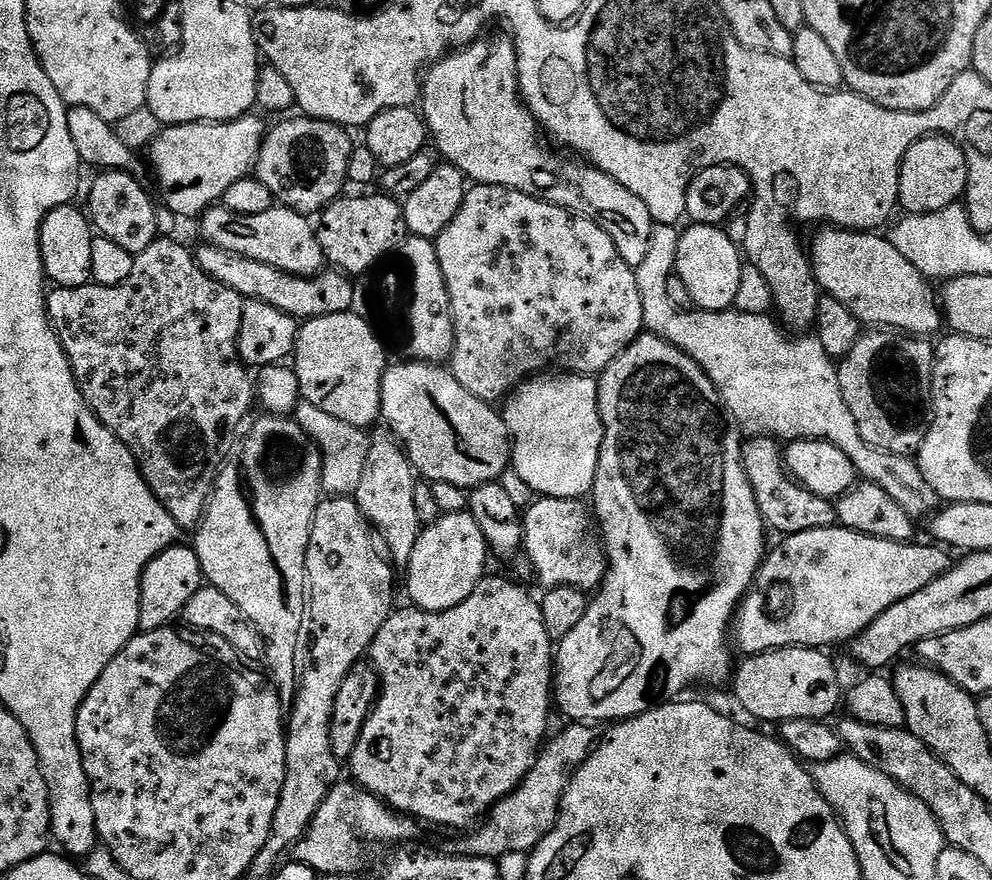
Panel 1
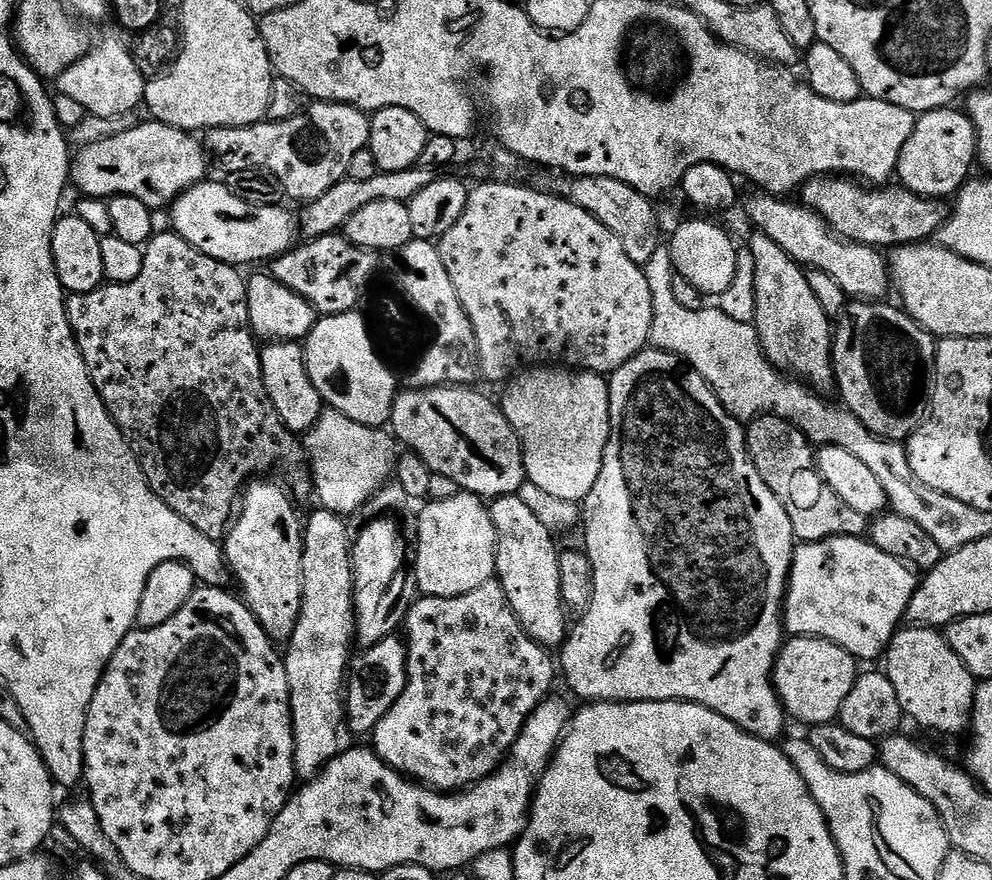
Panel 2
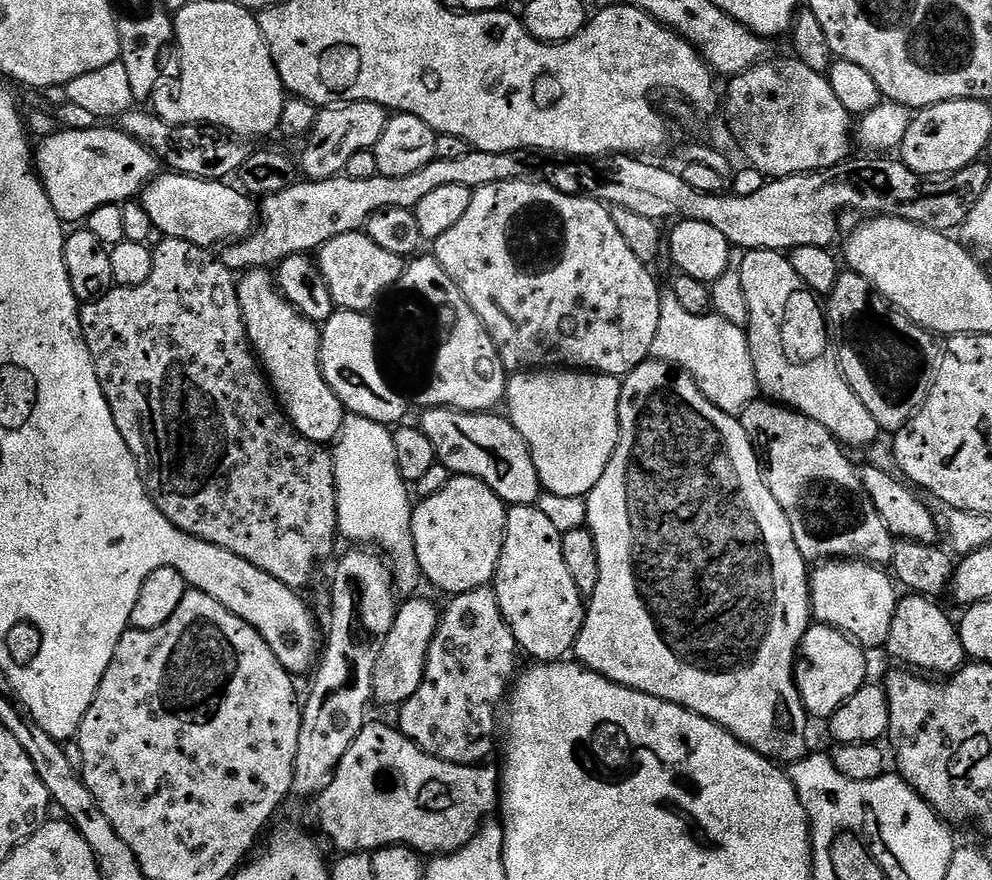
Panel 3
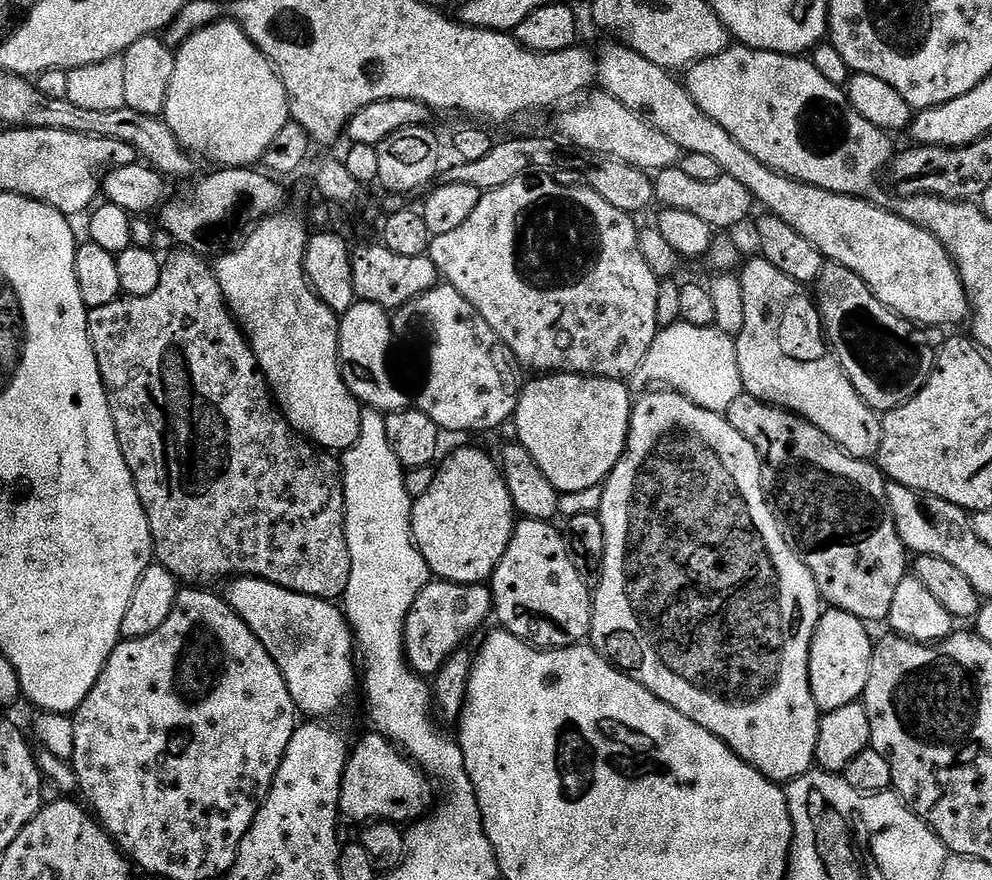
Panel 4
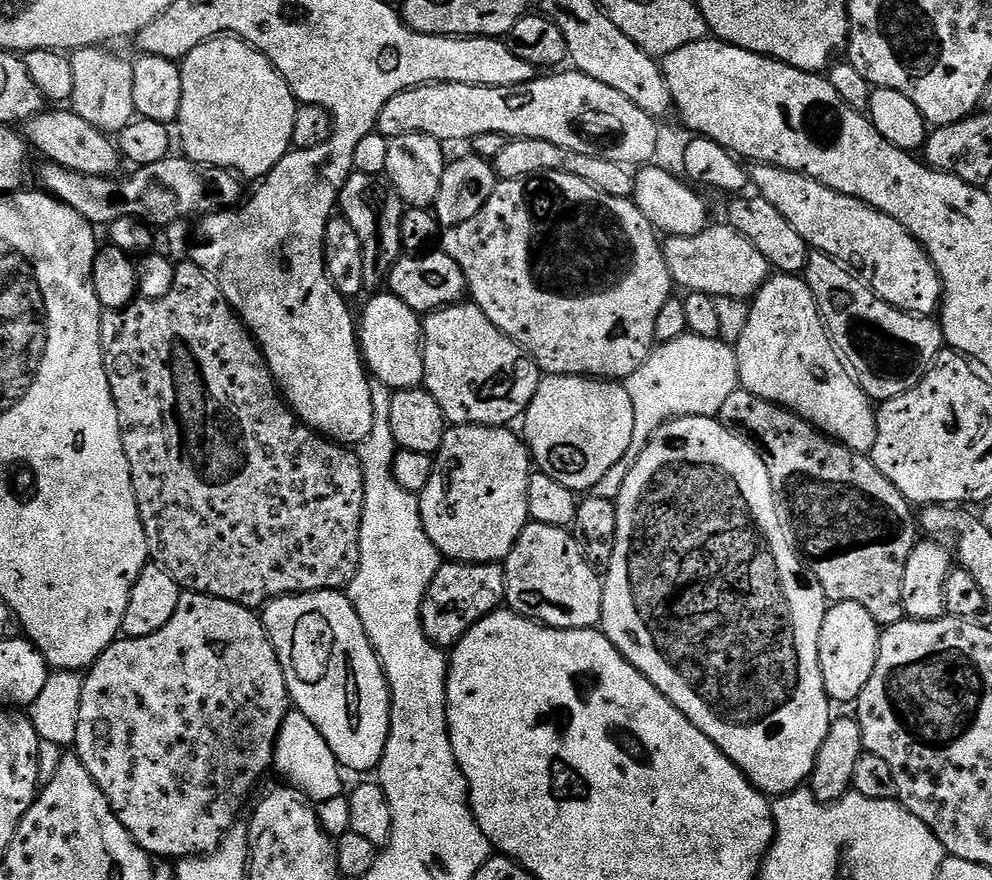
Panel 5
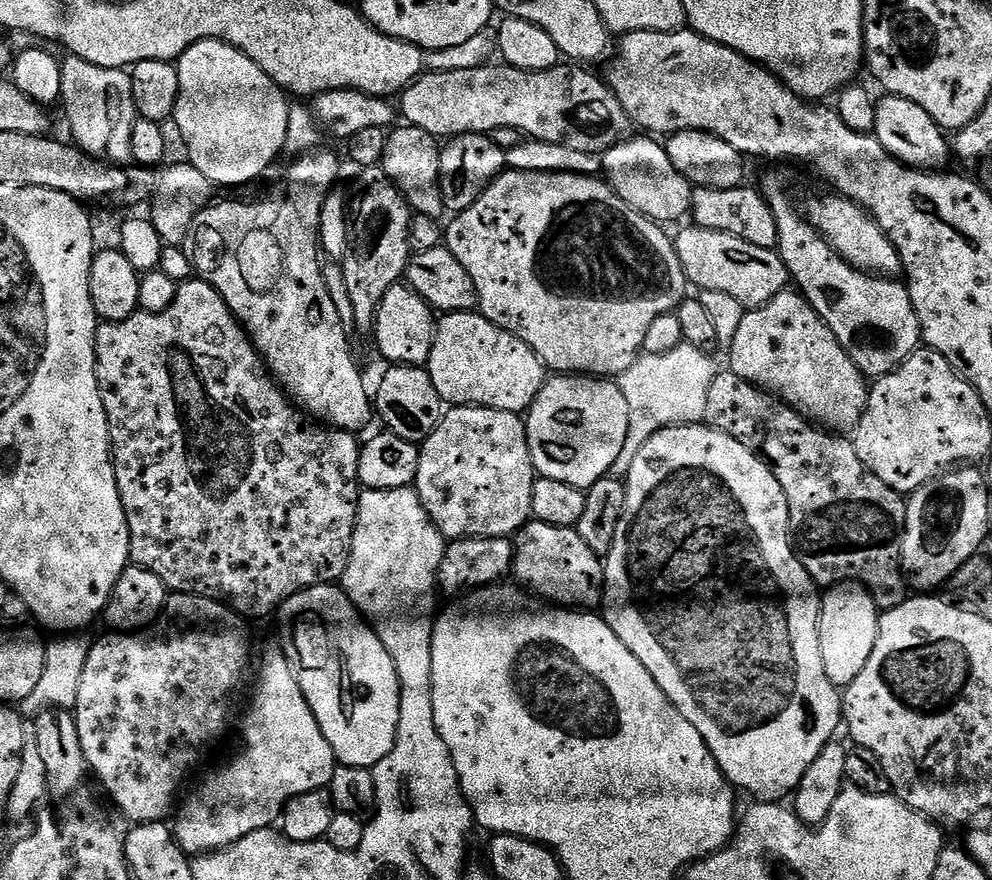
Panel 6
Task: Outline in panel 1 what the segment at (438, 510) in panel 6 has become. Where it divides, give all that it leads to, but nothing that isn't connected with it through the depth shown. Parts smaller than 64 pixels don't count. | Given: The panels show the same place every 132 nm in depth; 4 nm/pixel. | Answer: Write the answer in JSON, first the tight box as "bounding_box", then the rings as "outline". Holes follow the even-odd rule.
{"bounding_box":[406,512,490,612],"outline":[[[467,512],[442,514],[421,531],[406,565],[408,596],[415,607],[427,612],[450,610],[474,594],[478,582],[486,575],[490,549],[478,522]]]}

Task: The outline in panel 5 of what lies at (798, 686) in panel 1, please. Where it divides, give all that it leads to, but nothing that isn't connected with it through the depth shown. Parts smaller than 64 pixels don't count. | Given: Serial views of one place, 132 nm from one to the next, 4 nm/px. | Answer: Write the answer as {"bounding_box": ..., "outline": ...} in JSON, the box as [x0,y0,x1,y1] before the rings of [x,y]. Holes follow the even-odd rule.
{"bounding_box":[818,602,881,705],"outline":[[[836,602],[829,607],[826,618],[822,622],[822,632],[818,634],[818,662],[829,701],[837,705],[838,703],[851,705],[860,697],[866,682],[870,682],[870,674],[874,674],[874,666],[880,649],[881,631],[881,625],[876,624],[874,618],[870,618],[870,614],[866,614],[866,610],[858,606],[858,602]]]}

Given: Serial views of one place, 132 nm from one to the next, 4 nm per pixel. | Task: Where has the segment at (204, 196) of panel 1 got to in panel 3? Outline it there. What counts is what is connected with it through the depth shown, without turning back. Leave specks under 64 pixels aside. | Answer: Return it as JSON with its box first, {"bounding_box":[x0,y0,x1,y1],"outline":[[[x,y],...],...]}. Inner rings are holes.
{"bounding_box":[34,126,162,226],"outline":[[[97,126],[90,130],[64,128],[56,131],[39,141],[34,152],[34,163],[36,174],[44,183],[58,218],[68,226],[79,225],[76,224],[79,220],[94,215],[107,204],[120,206],[139,197],[162,168],[150,149],[116,126]]]}

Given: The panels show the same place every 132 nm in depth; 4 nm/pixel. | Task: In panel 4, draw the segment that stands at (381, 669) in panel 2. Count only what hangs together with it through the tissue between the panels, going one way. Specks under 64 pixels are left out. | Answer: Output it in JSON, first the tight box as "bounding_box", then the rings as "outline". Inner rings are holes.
{"bounding_box":[404,579,493,678],"outline":[[[433,579],[414,598],[410,614],[404,623],[404,655],[414,671],[425,678],[435,677],[448,657],[465,644],[464,639],[487,622],[493,615],[492,590],[487,583],[455,584],[449,580]]]}

